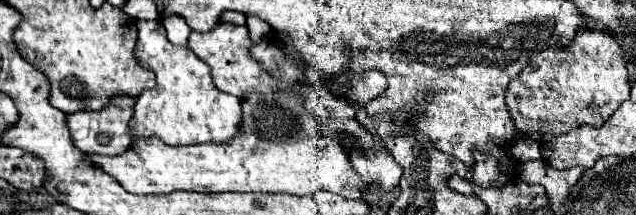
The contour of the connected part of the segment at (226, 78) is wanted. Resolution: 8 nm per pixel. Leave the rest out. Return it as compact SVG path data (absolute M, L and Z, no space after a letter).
M220 23L214 29L206 33L192 31L188 39L188 47L194 51L196 57L200 57L212 73L212 83L218 91L236 95L236 97L246 97L248 93L272 93L278 89L278 79L264 69L260 61L256 61L250 55L252 47L250 31L244 25L232 25L232 23Z

